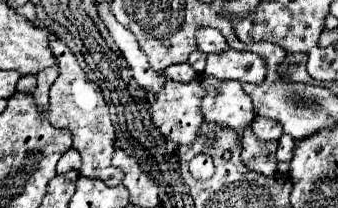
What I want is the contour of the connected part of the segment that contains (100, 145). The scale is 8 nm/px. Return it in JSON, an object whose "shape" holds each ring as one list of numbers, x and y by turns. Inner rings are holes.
{"shape":[[51,39,51,49,59,65,59,77,51,85,51,113,49,121,57,129,69,129,73,135,73,149,79,151,83,159,81,175,101,179,109,187,117,187,123,179,123,171,117,167,111,167,113,157,113,143,115,143,115,129,109,117,107,103,103,101,103,93,99,85,87,79,85,71,81,69,75,55,69,51,69,47,61,39]]}

